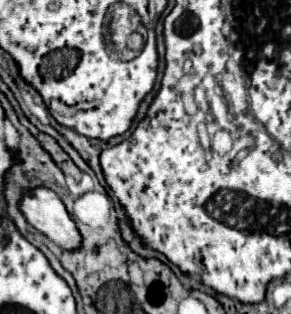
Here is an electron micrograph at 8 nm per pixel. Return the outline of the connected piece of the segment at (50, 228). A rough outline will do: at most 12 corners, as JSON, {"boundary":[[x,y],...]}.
{"boundary":[[48,187],[26,191],[20,211],[64,249],[80,245],[76,223]]}

